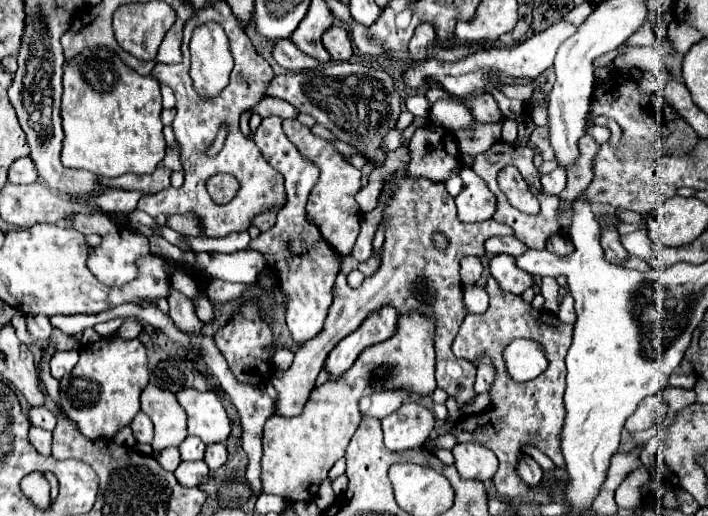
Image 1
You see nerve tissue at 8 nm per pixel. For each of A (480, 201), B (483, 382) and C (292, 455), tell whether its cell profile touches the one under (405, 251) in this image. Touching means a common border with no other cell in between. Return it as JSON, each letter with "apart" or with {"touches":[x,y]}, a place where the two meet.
{"A":{"touches":[466,222]},"B":{"touches":[474,381]},"C":{"touches":[432,339]}}

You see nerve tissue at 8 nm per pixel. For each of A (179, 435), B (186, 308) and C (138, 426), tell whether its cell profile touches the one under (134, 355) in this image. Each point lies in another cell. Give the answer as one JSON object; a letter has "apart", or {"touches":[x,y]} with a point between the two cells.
{"A":{"touches":[140,396]},"B":"apart","C":{"touches":[133,417]}}

